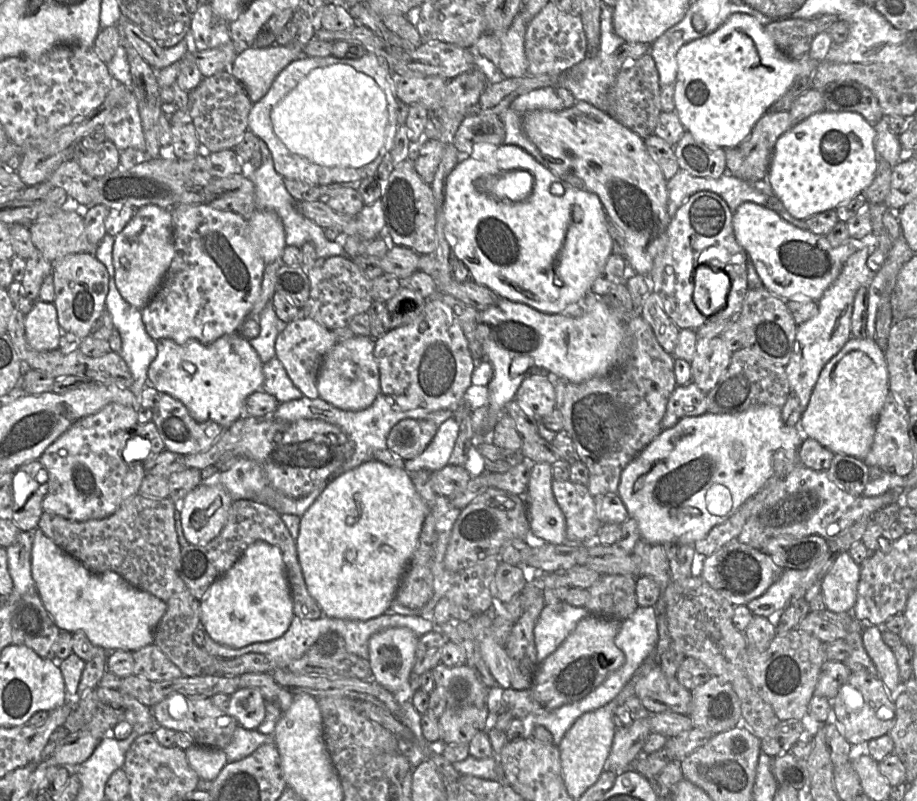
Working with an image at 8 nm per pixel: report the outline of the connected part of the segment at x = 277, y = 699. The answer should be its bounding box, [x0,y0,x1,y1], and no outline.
[239,673,294,713]

